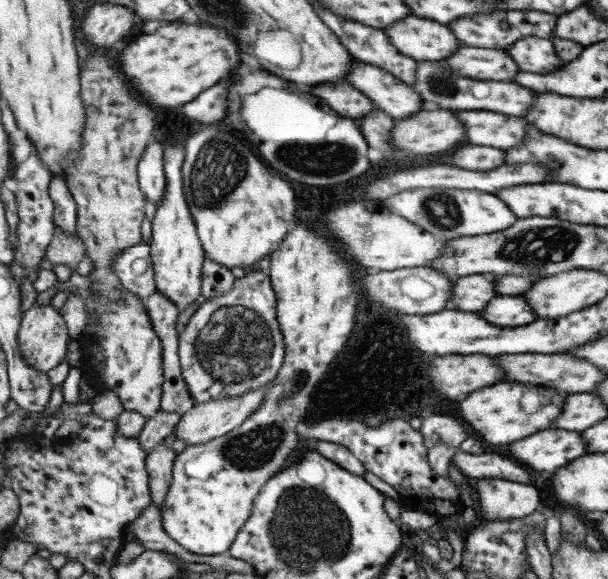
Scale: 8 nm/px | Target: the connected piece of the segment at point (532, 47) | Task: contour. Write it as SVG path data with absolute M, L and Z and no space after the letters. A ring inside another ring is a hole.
M526 37L506 50L512 55L512 59L515 59L516 63L527 72L546 74L564 65L558 55L554 55L556 51L551 39Z

